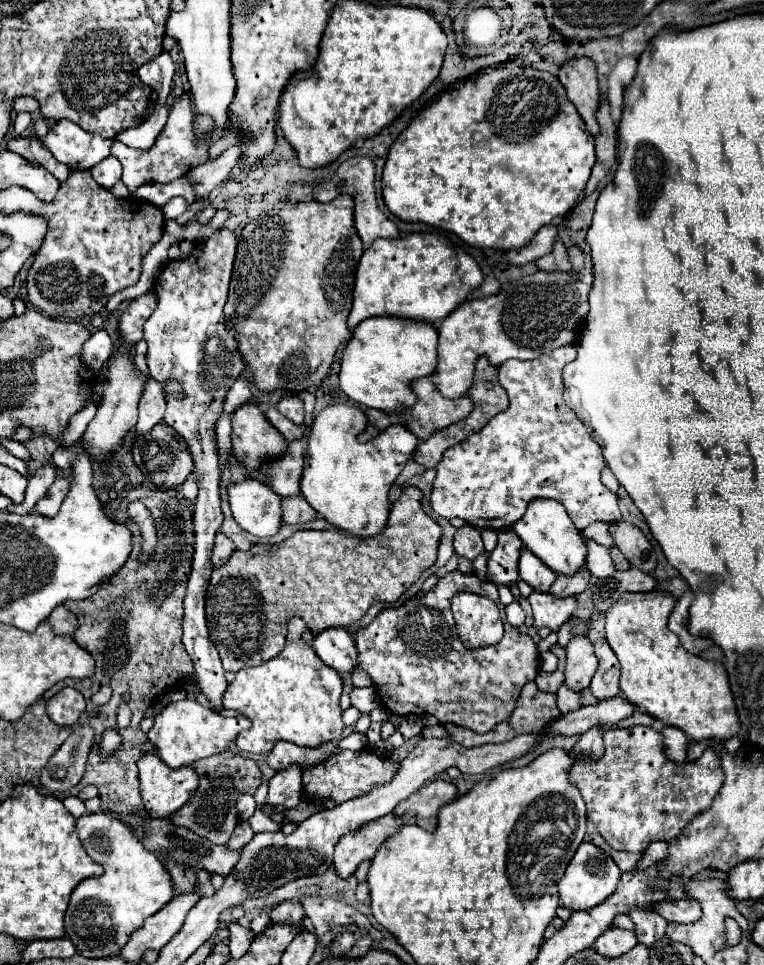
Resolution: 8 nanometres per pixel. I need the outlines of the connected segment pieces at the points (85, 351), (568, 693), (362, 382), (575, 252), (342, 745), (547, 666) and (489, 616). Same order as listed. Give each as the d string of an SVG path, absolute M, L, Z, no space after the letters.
M96 330L90 340L82 346L82 360L98 372L98 368L114 354L114 340L106 330Z
M562 684L556 692L558 696L558 708L560 712L574 712L578 708L582 708L582 692L574 692L572 688L566 688L566 684Z
M388 316L364 320L342 346L338 374L342 392L354 402L382 412L410 408L416 402L416 396L410 392L410 382L430 376L436 368L436 340L438 332L430 324L392 320Z
M572 246L572 248L568 250L568 256L570 256L570 262L572 262L572 272L574 272L574 274L580 274L582 268L584 268L584 256L582 256L580 248Z
M354 732L348 737L341 739L338 747L341 750L361 750L368 745L368 740L365 734Z
M548 650L548 652L542 652L540 654L540 670L546 670L546 672L554 672L558 666L558 658Z
M460 592L452 600L458 636L468 650L478 650L502 640L504 626L494 600L480 594Z

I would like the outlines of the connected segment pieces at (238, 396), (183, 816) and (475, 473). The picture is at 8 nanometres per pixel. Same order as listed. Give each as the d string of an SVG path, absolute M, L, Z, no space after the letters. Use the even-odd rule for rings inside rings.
M238 376L234 380L234 384L230 386L230 392L226 394L226 400L224 400L224 410L228 414L232 414L238 406L242 406L244 402L248 402L252 396L250 392L250 380L246 376Z
M230 750L220 752L218 756L202 758L192 764L192 768L200 776L200 786L196 794L178 810L170 820L174 824L184 824L192 832L206 836L214 844L226 844L238 824L238 810L236 810L236 800L242 796L242 790L254 790L262 782L262 772L254 760L242 758L240 754L234 754Z
M562 346L546 356L534 360L508 360L498 366L498 382L504 386L510 408L494 416L482 430L474 432L468 440L448 448L436 466L436 478L430 492L430 506L442 518L462 518L474 528L502 530L510 528L522 518L532 498L552 498L564 504L568 516L578 530L592 522L618 522L618 498L600 482L600 472L606 466L600 446L594 442L590 430L578 420L562 398L564 366L576 358L574 346Z

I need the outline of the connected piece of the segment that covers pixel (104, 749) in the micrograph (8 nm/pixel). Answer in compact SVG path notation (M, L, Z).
M106 730L102 734L100 746L98 746L98 754L100 754L100 758L110 758L110 756L114 756L114 752L118 752L120 746L122 746L120 734L116 730Z

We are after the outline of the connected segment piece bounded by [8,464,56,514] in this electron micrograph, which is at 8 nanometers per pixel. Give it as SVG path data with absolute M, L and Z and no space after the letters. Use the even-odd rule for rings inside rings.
M50 464L40 466L28 482L24 502L22 504L12 504L8 510L14 512L14 514L30 514L34 510L34 506L38 504L38 500L42 500L42 496L46 496L54 478L56 478L56 468L54 466L50 466Z

